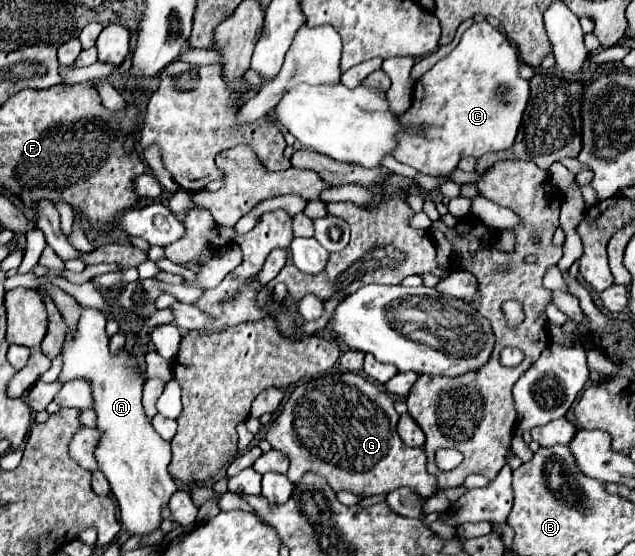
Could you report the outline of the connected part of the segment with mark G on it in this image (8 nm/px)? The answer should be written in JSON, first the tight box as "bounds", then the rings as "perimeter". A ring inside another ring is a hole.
{"bounds":[268,373,438,499],"perimeter":[[[354,373],[324,375],[308,383],[296,383],[288,401],[284,403],[280,415],[272,421],[268,429],[268,443],[286,453],[290,459],[288,479],[292,483],[300,481],[306,473],[316,473],[324,477],[334,493],[350,491],[358,497],[372,497],[380,493],[394,491],[398,487],[410,487],[420,499],[436,495],[438,481],[426,469],[426,453],[420,447],[408,447],[398,437],[396,425],[400,415],[394,411],[394,401],[388,393],[382,393],[372,381]]]}

